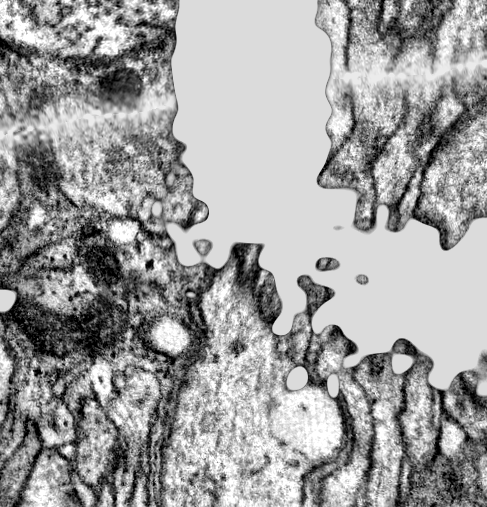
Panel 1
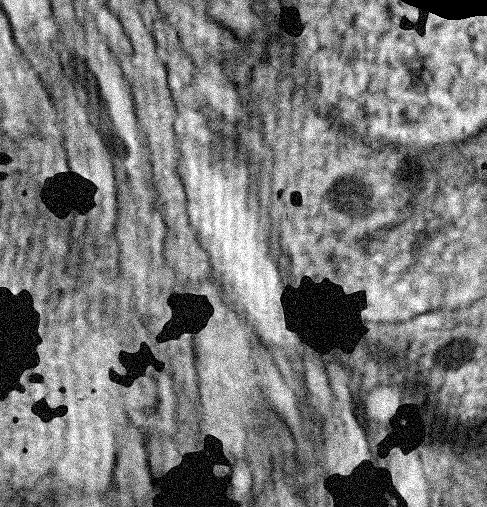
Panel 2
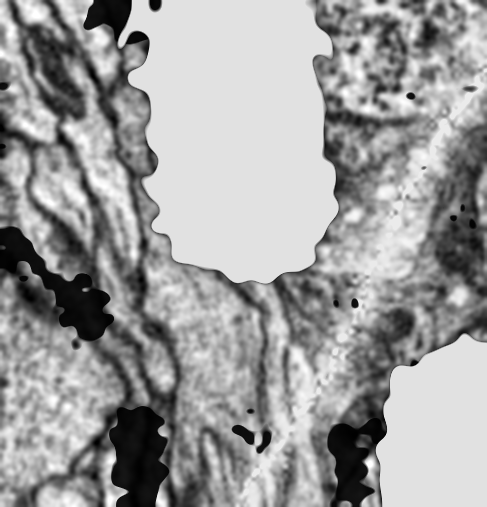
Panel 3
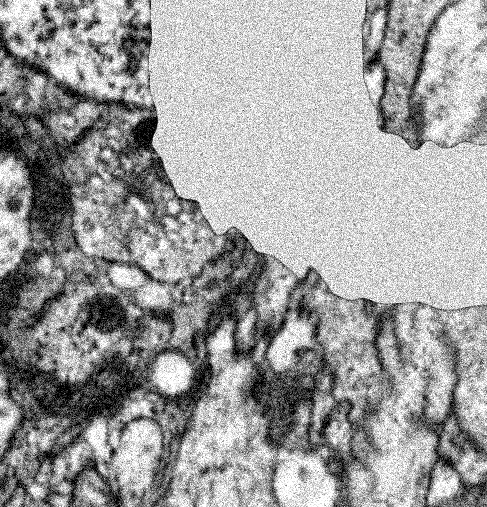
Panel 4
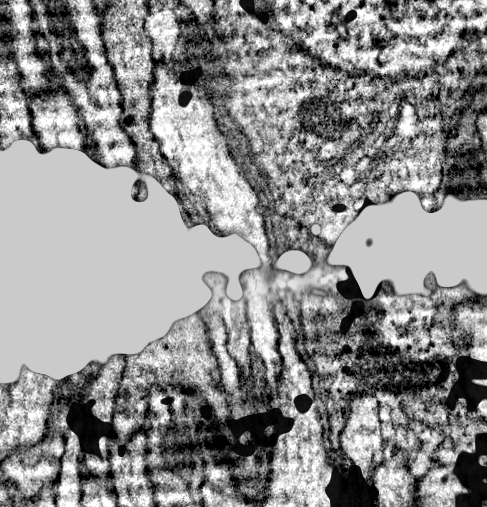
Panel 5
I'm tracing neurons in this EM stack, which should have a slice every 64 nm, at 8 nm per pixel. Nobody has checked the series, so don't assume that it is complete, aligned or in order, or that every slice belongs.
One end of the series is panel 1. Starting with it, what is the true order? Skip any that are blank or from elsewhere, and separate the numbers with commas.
1, 4, 2, 5, 3

